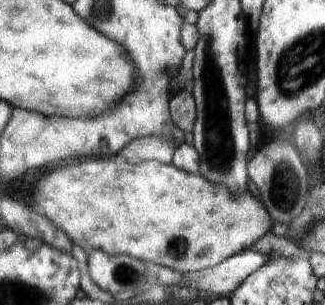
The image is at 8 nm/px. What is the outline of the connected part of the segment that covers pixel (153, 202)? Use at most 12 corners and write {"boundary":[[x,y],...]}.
{"boundary":[[116,154],[44,174],[71,242],[178,272],[272,231],[248,189]]}

